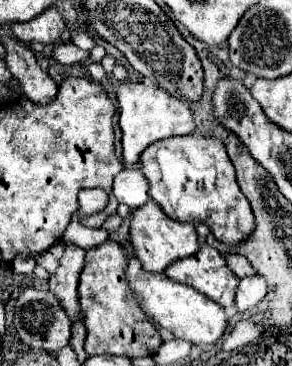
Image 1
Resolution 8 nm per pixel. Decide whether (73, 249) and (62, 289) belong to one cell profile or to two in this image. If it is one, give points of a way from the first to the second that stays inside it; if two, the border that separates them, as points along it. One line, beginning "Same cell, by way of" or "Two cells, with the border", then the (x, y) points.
Same cell, by way of (67, 283)

